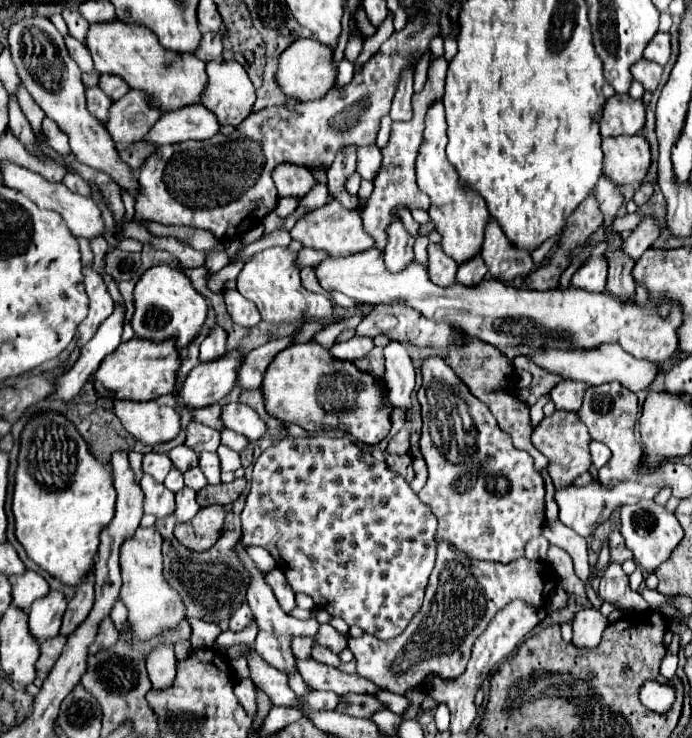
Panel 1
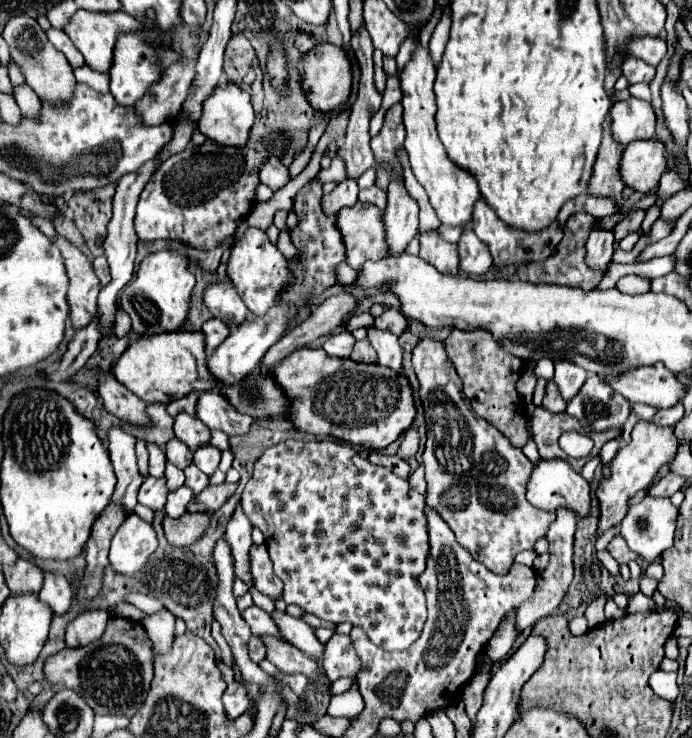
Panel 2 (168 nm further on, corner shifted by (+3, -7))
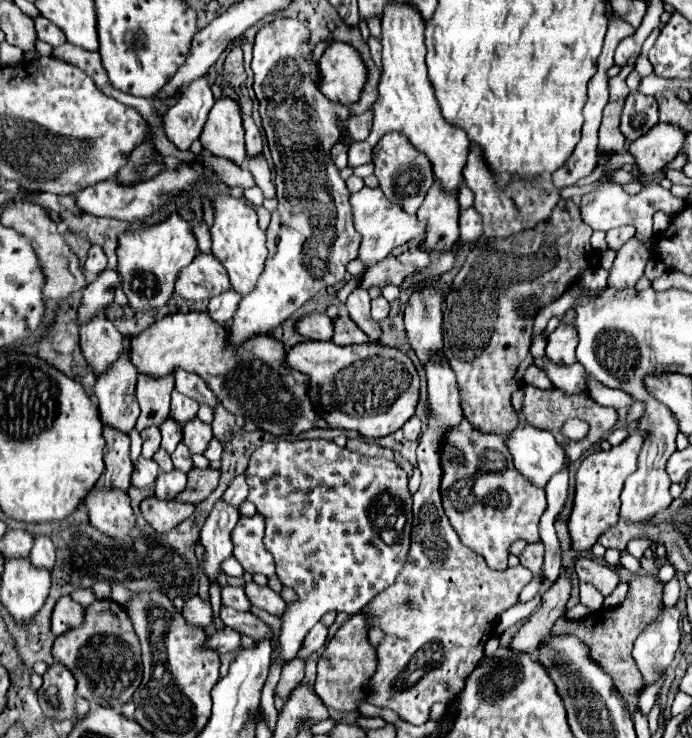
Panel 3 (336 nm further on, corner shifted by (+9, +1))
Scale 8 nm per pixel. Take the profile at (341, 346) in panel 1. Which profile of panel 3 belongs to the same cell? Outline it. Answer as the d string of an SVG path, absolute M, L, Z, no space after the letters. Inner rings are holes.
M311 312L311 314L305 314L295 324L295 330L301 336L307 336L309 340L331 340L331 336L333 336L333 320L327 314Z

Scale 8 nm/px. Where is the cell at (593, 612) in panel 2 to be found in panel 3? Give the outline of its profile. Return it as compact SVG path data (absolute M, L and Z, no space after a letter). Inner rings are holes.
M577 558L575 572L581 582L595 584L603 596L609 596L617 588L619 578L621 578L615 568L605 566L597 560L589 560L589 558Z

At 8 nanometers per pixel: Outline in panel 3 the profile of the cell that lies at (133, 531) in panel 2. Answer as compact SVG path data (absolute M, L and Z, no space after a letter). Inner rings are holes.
M95 484L85 496L83 504L87 506L91 524L107 536L127 538L135 526L135 516L129 506L129 494L119 488L105 488Z

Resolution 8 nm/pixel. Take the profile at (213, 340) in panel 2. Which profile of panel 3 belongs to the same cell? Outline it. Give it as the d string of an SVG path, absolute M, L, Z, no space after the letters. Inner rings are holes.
M233 288L229 292L223 292L221 296L215 296L209 300L209 314L215 322L219 324L229 324L229 320L233 318L233 312L237 312L237 304L239 304L241 294L233 292Z

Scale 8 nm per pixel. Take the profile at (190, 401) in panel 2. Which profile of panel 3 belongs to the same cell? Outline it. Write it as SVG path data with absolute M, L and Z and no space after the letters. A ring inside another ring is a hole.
M139 374L137 378L137 402L141 414L137 418L135 428L141 432L149 426L159 426L169 416L169 400L171 390L175 388L173 376L149 376Z

